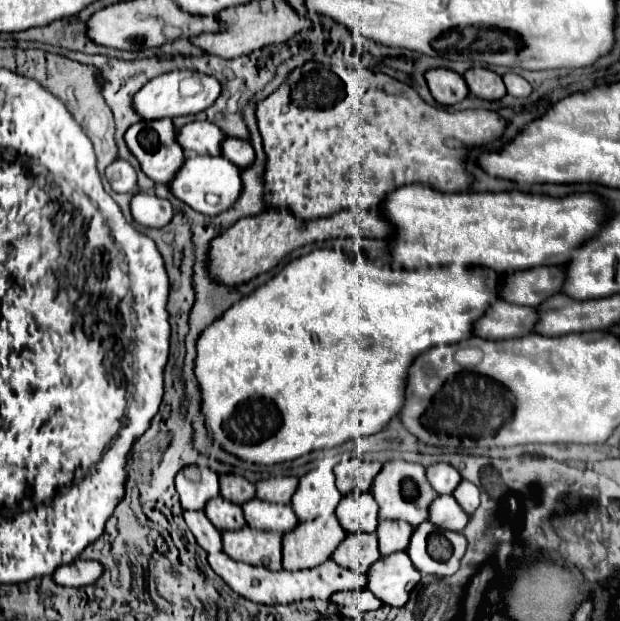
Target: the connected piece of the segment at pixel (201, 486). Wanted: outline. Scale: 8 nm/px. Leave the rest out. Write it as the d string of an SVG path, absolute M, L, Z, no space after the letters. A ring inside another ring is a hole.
M187 465L177 473L175 487L183 509L203 509L209 499L219 495L219 475L209 467Z

